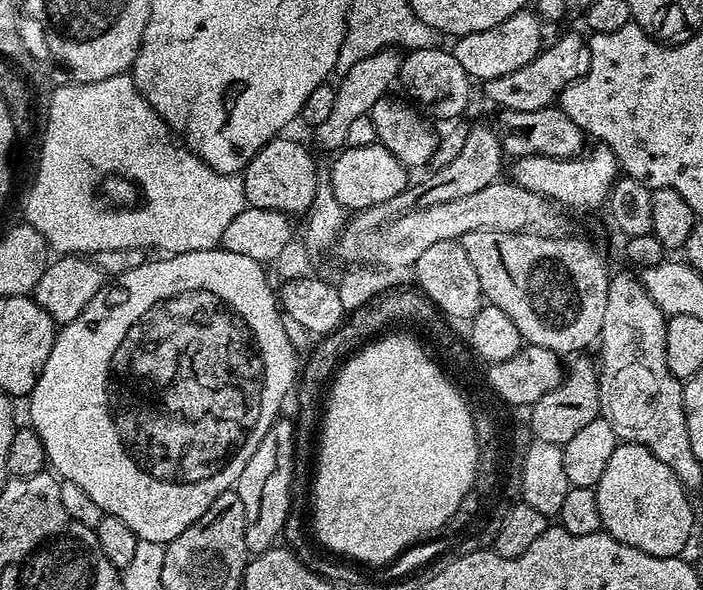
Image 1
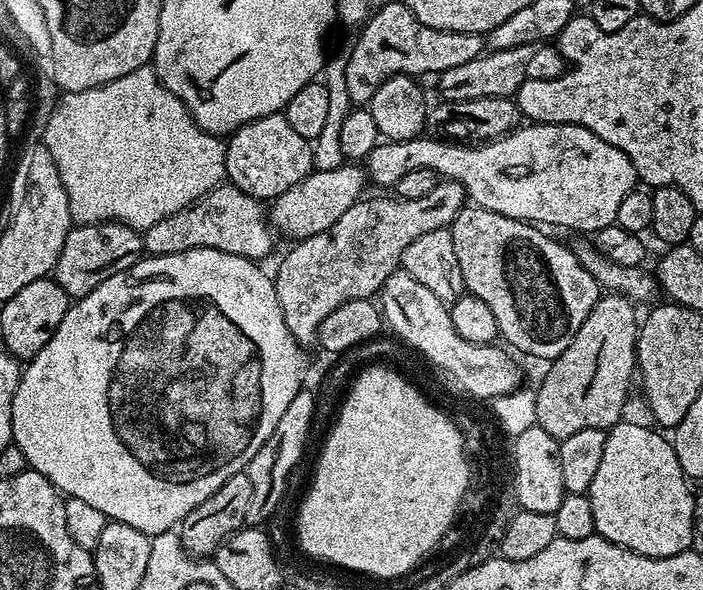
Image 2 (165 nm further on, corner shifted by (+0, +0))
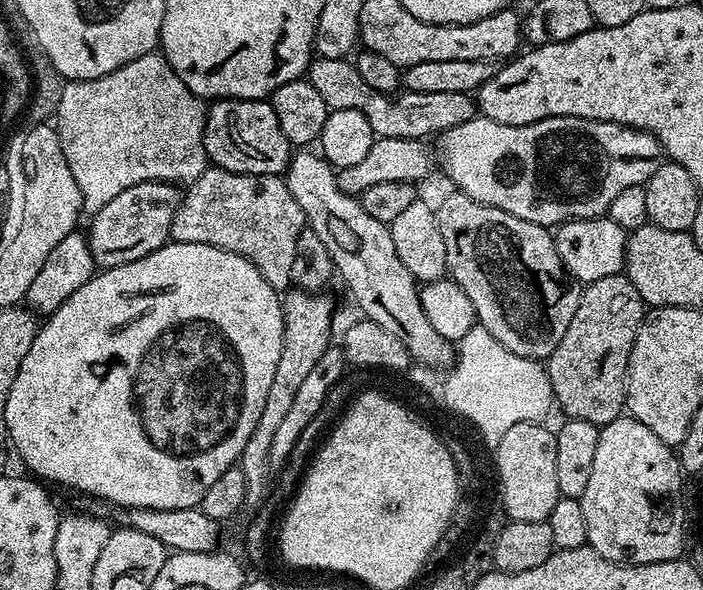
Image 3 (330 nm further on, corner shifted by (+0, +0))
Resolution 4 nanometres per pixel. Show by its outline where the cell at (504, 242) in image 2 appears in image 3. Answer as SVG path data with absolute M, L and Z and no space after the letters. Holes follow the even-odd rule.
M452 190L449 193L449 196L441 204L435 205L438 230L442 230L442 242L446 246L447 275L455 280L458 286L462 286L462 290L466 290L466 298L470 298L470 302L474 302L479 327L486 329L490 334L494 334L494 338L498 338L498 342L502 342L502 346L506 346L506 350L531 360L543 361L552 353L554 346L558 346L558 342L562 342L562 338L566 335L566 330L574 318L574 310L578 310L580 305L581 289L578 287L577 281L573 280L564 268L562 258L558 258L555 235L543 224L526 222L522 218L514 218L514 214L506 214L500 208L474 202L462 191Z

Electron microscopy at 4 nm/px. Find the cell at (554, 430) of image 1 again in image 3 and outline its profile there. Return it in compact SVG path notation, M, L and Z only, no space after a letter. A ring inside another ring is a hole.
M627 275L598 278L598 282L587 285L581 291L580 305L574 310L574 318L566 330L566 335L558 346L546 358L546 367L552 399L565 413L569 420L581 420L597 426L614 422L625 411L624 387L628 384L628 363L634 342L638 338L638 330L646 315L644 299L638 290L628 281Z

